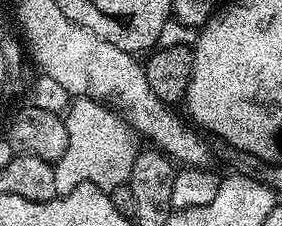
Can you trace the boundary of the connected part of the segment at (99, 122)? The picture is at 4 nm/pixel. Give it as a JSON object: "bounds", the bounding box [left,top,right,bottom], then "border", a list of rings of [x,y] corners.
{"bounds":[54,99,139,197],"border":[[[80,99],[69,105],[63,119],[67,126],[67,150],[54,165],[58,197],[67,195],[80,184],[94,184],[110,190],[128,181],[139,153],[138,137],[116,111],[110,110],[102,101]]]}

